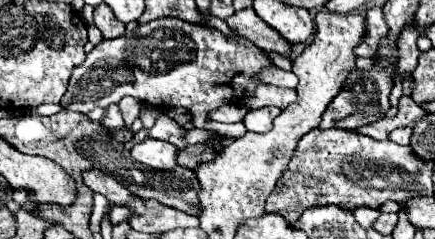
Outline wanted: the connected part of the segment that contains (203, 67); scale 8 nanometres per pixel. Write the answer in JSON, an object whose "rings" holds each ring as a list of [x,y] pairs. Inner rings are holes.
{"rings":[[[159,18],[147,24],[139,24],[135,32],[113,38],[113,40],[103,40],[97,44],[85,58],[81,66],[75,66],[67,92],[61,98],[61,108],[71,110],[71,112],[91,112],[93,108],[107,108],[111,102],[119,102],[123,96],[133,96],[139,102],[147,102],[151,106],[183,106],[193,112],[195,126],[203,128],[203,122],[207,120],[207,112],[215,110],[227,102],[239,102],[247,96],[253,94],[255,86],[259,82],[253,80],[257,72],[263,68],[271,66],[267,56],[253,46],[253,42],[233,34],[231,38],[223,36],[219,30],[209,28],[209,26],[199,26],[199,24],[189,24],[179,18]]]}

